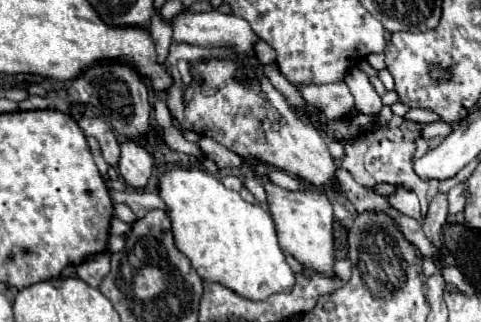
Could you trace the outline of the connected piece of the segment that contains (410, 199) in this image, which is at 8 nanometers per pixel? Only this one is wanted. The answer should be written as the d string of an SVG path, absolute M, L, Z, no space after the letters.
M399 189L395 195L389 197L389 203L391 203L397 211L401 211L403 215L409 215L409 217L421 221L421 211L419 211L419 199L417 199L417 195Z

